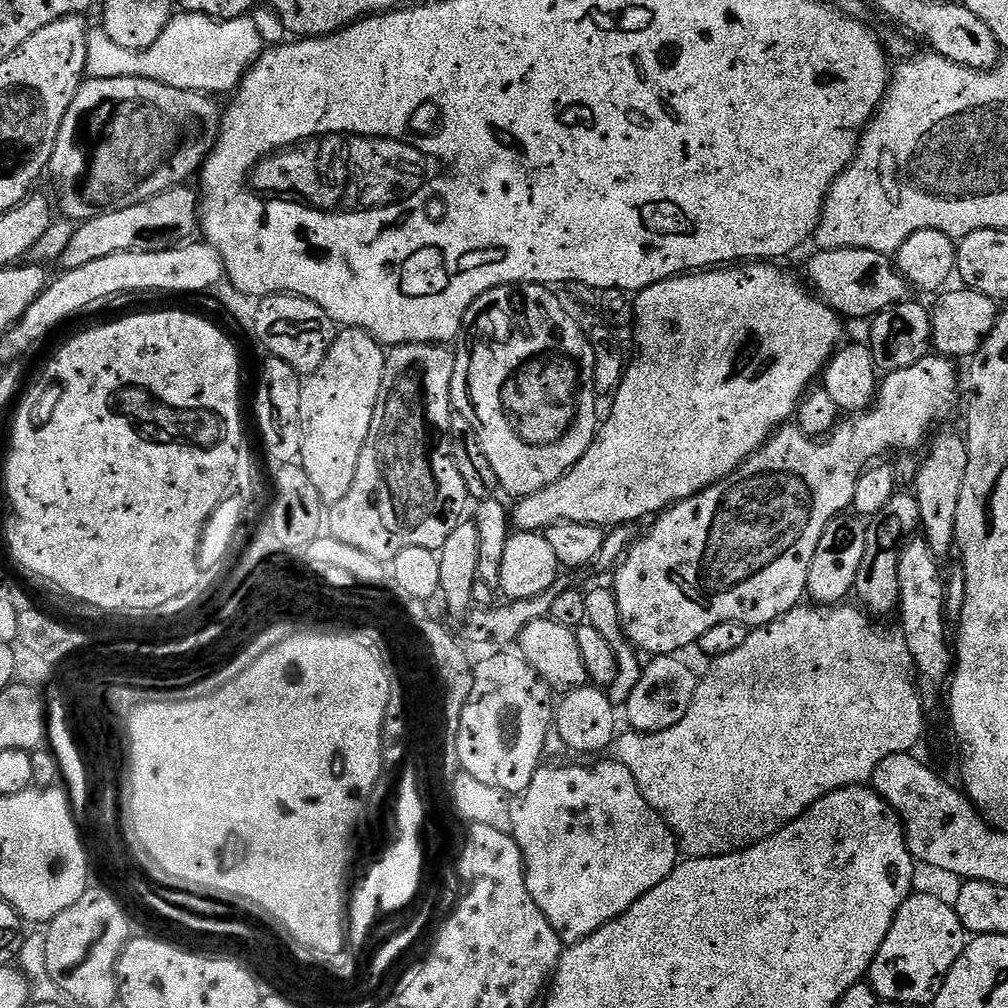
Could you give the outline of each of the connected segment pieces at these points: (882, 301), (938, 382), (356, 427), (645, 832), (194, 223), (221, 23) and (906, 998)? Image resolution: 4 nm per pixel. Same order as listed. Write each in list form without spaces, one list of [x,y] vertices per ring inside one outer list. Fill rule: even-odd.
[[[861,248],[816,250],[813,253],[808,260],[807,283],[811,291],[841,317],[867,321],[877,312],[885,312],[890,306],[909,299],[910,285],[896,269],[889,253]]]
[[[929,354],[922,358],[922,362],[914,362],[914,366],[906,366],[906,370],[889,372],[879,381],[878,391],[871,408],[866,412],[853,415],[851,418],[841,419],[840,423],[828,433],[826,439],[805,436],[796,426],[784,426],[772,433],[763,448],[758,451],[746,463],[735,468],[725,480],[719,480],[717,484],[711,484],[706,490],[702,490],[689,500],[680,500],[670,508],[665,508],[651,521],[648,533],[644,537],[633,539],[626,555],[621,559],[616,572],[616,584],[614,591],[617,598],[618,612],[621,614],[621,624],[628,640],[641,653],[649,657],[670,656],[680,654],[683,648],[695,645],[718,622],[738,622],[748,625],[749,629],[761,628],[764,624],[774,622],[782,618],[790,610],[801,607],[808,591],[808,575],[810,574],[810,562],[814,562],[814,550],[818,550],[818,542],[822,538],[822,530],[830,526],[834,517],[847,513],[854,502],[854,490],[858,486],[858,478],[873,462],[879,461],[883,452],[915,453],[916,448],[923,449],[926,441],[933,435],[932,427],[940,424],[956,408],[956,395],[961,395],[962,380],[956,377],[956,368],[951,359],[939,354]]]
[[[344,328],[337,331],[336,340],[330,346],[330,350],[326,354],[326,358],[322,362],[322,366],[318,366],[318,370],[314,370],[314,374],[307,377],[302,384],[302,398],[300,399],[300,421],[302,422],[302,450],[298,463],[306,470],[306,475],[314,482],[315,489],[321,495],[323,503],[331,506],[342,502],[342,498],[346,498],[347,492],[350,491],[350,485],[354,483],[354,470],[358,470],[358,458],[362,454],[362,446],[366,446],[366,434],[370,434],[370,422],[374,418],[374,406],[378,402],[378,390],[382,390],[382,374],[384,373],[384,357],[385,349],[379,340],[375,340],[368,332],[364,332],[361,328]]]
[[[619,762],[596,764],[593,768],[539,767],[526,790],[512,800],[511,834],[524,855],[526,886],[538,902],[538,910],[554,926],[561,945],[577,944],[606,922],[618,918],[642,894],[654,890],[674,869],[682,856],[676,835],[642,798],[638,782]]]
[[[177,186],[142,202],[138,206],[126,206],[126,210],[114,210],[114,214],[102,214],[83,221],[77,227],[74,238],[61,254],[59,267],[64,270],[78,270],[86,262],[98,262],[98,258],[110,258],[110,254],[119,252],[167,252],[168,249],[183,245],[197,235],[200,222],[200,201],[197,193],[188,186]]]
[[[181,11],[173,15],[166,30],[158,36],[158,42],[141,52],[118,46],[118,42],[106,34],[103,26],[89,27],[87,75],[94,80],[146,78],[162,82],[162,86],[174,86],[174,90],[232,94],[240,87],[240,81],[265,48],[265,42],[259,37],[251,15],[217,20],[214,16],[203,16],[200,12]]]
[[[917,891],[896,911],[890,934],[868,968],[867,983],[881,1001],[931,1005],[944,985],[954,962],[964,952],[966,933],[955,907],[928,892]]]

